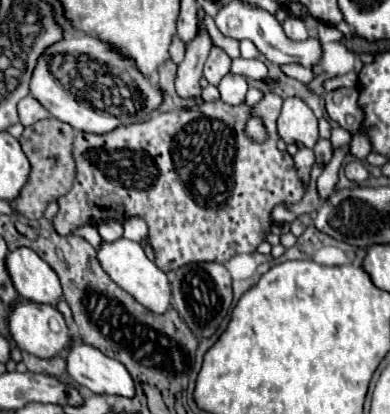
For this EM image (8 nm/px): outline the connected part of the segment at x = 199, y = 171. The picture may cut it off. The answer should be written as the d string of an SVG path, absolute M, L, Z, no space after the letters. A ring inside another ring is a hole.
M265 94L261 102L257 102L255 106L245 106L245 104L239 104L239 106L229 106L221 100L215 100L215 102L207 102L207 110L203 110L203 130L201 130L201 110L199 108L185 108L185 110L173 110L173 112L161 112L161 114L153 114L149 120L143 120L141 124L129 124L125 128L115 128L113 132L107 132L107 134L87 134L87 132L77 132L77 138L75 138L75 150L73 150L73 156L77 160L77 178L73 182L73 188L63 196L59 198L59 212L57 216L53 218L53 226L59 234L71 234L79 224L89 224L89 222L101 222L101 220L117 220L117 222L125 222L127 218L131 216L139 216L147 222L149 226L149 238L147 242L151 244L151 248L155 250L155 264L163 270L163 272L173 272L185 264L191 264L191 262L227 262L231 256L237 254L237 250L241 254L253 254L257 250L257 246L263 242L263 230L271 226L271 210L273 206L277 204L293 204L293 202L299 202L305 194L305 186L297 174L297 168L295 168L295 162L293 158L289 156L289 152L283 152L277 148L277 142L279 142L279 134L277 134L277 118L279 118L279 112L281 112L281 96L277 94ZM251 114L257 114L261 118L265 118L265 126L267 126L267 132L269 132L269 138L265 142L253 142L245 136L243 128L245 128L245 122Z

